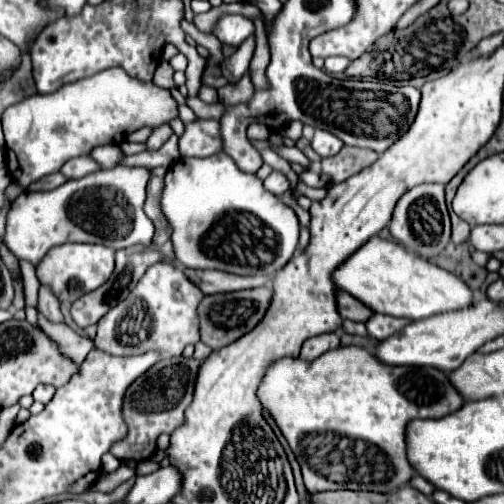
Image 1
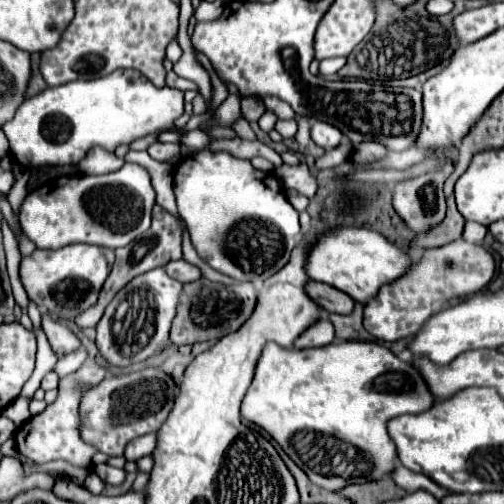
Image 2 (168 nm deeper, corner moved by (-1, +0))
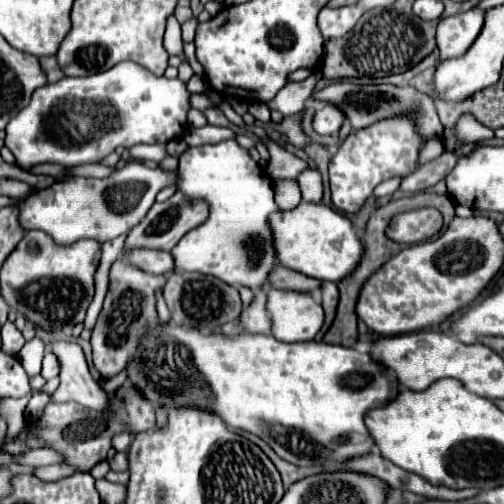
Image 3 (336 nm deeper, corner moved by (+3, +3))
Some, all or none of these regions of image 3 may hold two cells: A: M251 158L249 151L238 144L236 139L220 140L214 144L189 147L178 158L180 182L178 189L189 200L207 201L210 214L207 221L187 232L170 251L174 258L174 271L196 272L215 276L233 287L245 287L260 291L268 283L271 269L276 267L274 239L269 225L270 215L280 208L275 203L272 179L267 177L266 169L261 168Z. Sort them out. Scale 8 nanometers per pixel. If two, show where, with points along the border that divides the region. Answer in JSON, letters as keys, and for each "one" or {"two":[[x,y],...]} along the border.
{"A":"one"}

